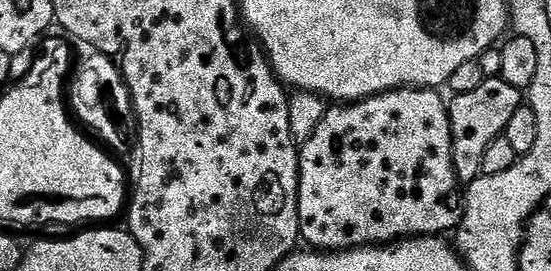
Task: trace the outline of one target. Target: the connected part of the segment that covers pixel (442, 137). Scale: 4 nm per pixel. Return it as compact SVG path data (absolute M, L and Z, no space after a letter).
M400 87L397 91L386 91L380 95L374 95L368 99L361 99L357 103L348 103L346 105L331 105L328 106L325 117L321 117L321 125L317 125L317 129L313 129L313 137L309 137L309 141L305 141L301 144L301 150L299 152L299 234L302 242L306 244L308 248L318 249L324 253L328 251L350 251L353 247L370 247L372 245L386 245L396 242L400 239L413 239L421 235L433 235L436 237L442 236L443 231L448 233L454 232L459 226L461 218L461 211L456 206L455 199L451 194L454 193L455 187L457 188L457 180L455 178L455 170L453 169L453 141L451 140L451 113L449 110L448 100L442 99L439 96L438 90L430 87Z

